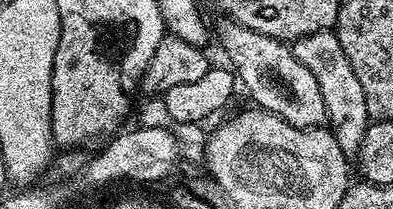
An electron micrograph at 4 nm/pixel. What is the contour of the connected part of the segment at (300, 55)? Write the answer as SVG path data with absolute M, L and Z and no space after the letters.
M334 30L312 32L294 39L292 49L296 60L300 60L300 64L316 76L316 84L320 84L330 133L340 144L347 160L357 159L360 142L372 120L368 116L368 104L364 104L364 88L360 88L360 80L356 80L356 72L352 72L352 64L348 64L348 56L344 56L344 48L340 48L337 33Z

